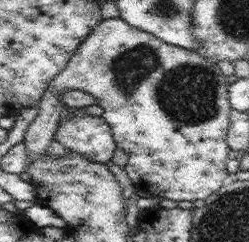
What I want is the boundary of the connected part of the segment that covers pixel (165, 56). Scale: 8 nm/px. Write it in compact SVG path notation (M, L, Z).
M120 17L104 19L81 42L68 65L57 75L37 105L39 114L25 133L24 140L30 163L45 155L56 137L61 113L67 112L61 94L69 90L81 90L95 97L102 107L102 119L110 126L116 146L129 154L125 170L139 193L173 201L207 199L217 192L227 180L227 162L230 145L226 137L229 130L232 107L228 96L227 76L216 63L201 54L178 45L166 44L152 33L129 25Z

